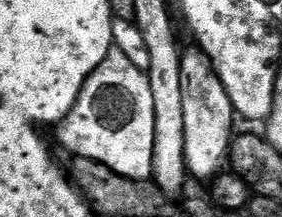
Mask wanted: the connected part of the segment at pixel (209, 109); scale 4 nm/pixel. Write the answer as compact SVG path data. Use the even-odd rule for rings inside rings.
M197 46L186 47L181 54L183 78L183 146L188 175L197 180L212 181L226 167L229 145L235 135L233 103L213 69L212 63Z

